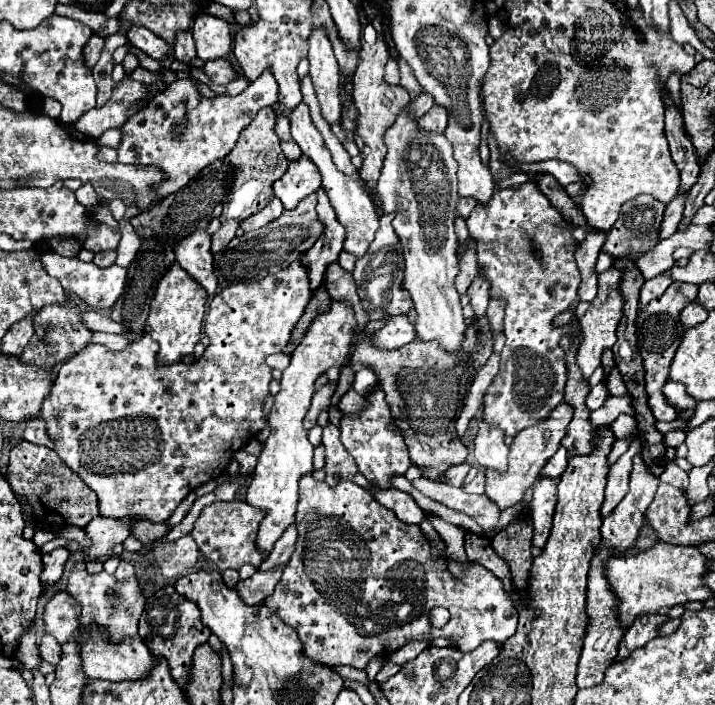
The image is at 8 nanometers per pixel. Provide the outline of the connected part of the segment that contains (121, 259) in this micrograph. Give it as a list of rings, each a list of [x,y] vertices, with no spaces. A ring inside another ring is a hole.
[[[121,223],[121,231],[123,231],[123,237],[121,237],[121,243],[117,247],[115,263],[121,267],[127,267],[141,247],[141,237],[135,233],[131,223]]]

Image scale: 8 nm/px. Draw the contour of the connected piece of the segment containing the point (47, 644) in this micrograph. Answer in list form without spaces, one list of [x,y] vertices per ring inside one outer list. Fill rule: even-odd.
[[[43,635],[41,645],[39,645],[39,653],[41,653],[43,661],[49,661],[51,665],[57,667],[59,659],[61,659],[61,645],[51,635]]]

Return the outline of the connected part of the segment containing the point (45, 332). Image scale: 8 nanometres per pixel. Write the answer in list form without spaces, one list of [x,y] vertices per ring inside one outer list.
[[[49,305],[35,315],[33,323],[35,323],[35,333],[33,333],[29,345],[25,347],[25,351],[21,353],[23,363],[33,365],[33,367],[51,369],[51,371],[57,373],[61,363],[71,359],[71,355],[79,353],[91,339],[91,331],[81,323],[79,307],[75,307],[75,305],[73,305],[73,309],[63,309],[59,305]]]

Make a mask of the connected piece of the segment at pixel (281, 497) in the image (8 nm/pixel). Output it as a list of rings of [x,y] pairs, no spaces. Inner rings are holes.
[[[331,303],[331,309],[323,315],[319,315],[309,331],[305,333],[303,341],[297,345],[297,349],[291,355],[289,367],[283,371],[281,377],[281,391],[275,395],[275,403],[269,413],[269,425],[271,435],[265,441],[265,447],[259,455],[259,463],[251,475],[251,483],[247,487],[247,503],[263,509],[267,515],[259,525],[257,535],[257,547],[263,551],[263,557],[267,557],[273,551],[275,541],[283,535],[283,531],[295,521],[295,509],[299,501],[297,485],[303,475],[309,475],[313,471],[311,459],[313,459],[313,445],[307,439],[307,431],[303,429],[303,417],[309,409],[311,397],[315,393],[313,383],[319,375],[323,375],[329,367],[337,365],[341,367],[349,355],[351,345],[351,331],[355,329],[355,317],[353,309],[347,303]]]

